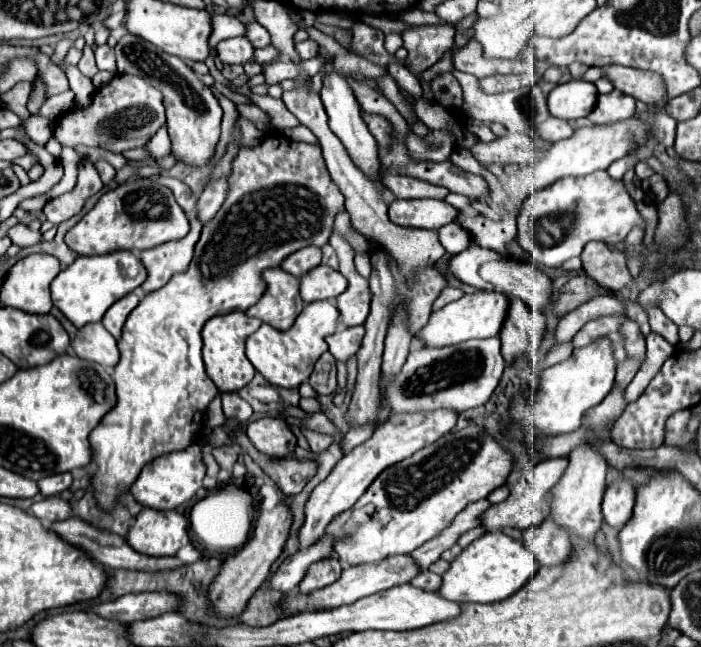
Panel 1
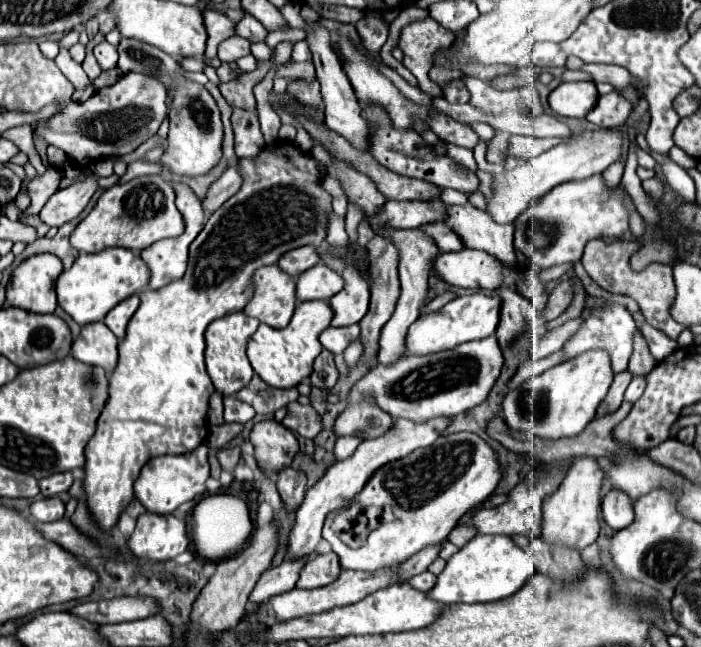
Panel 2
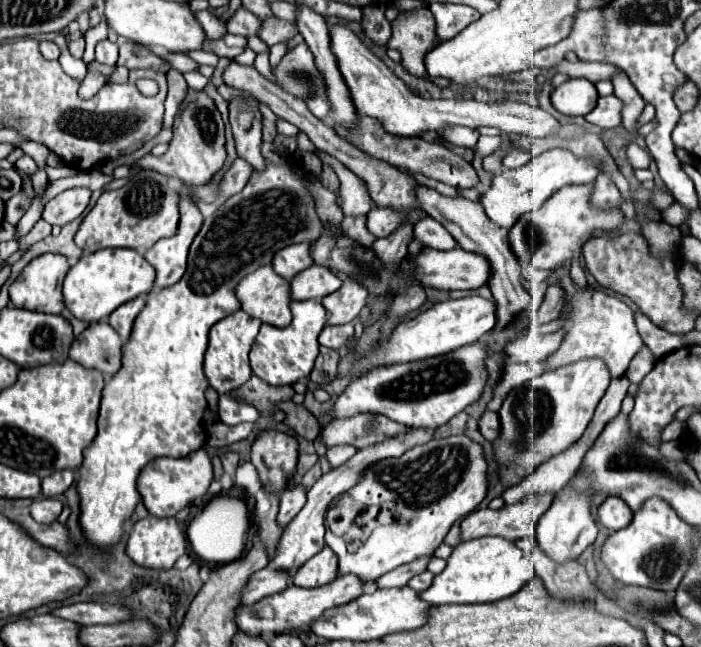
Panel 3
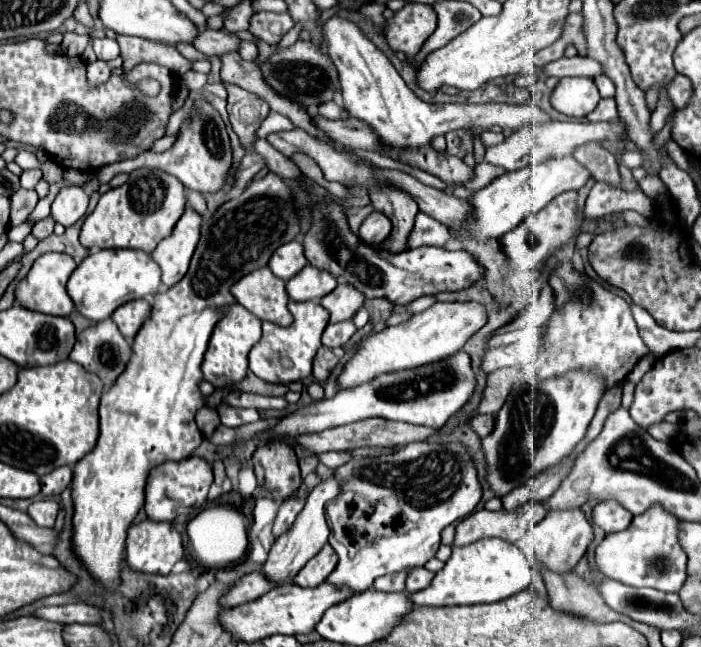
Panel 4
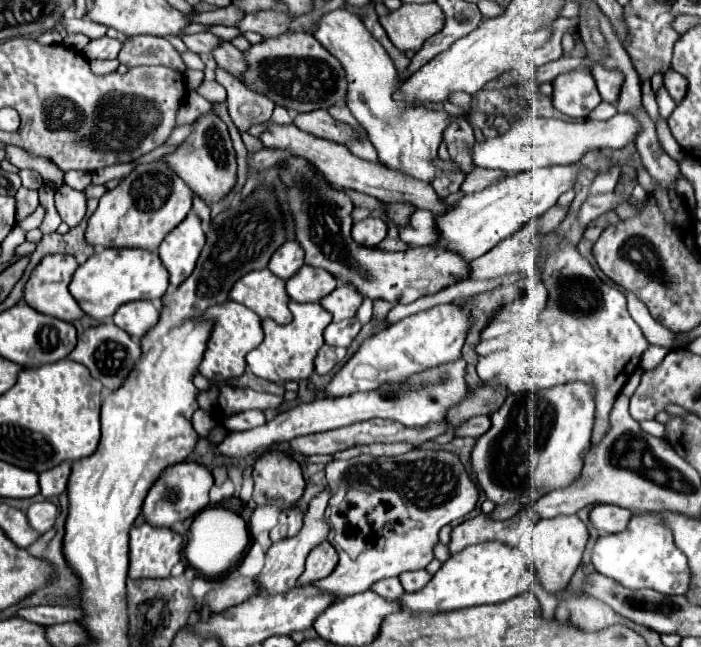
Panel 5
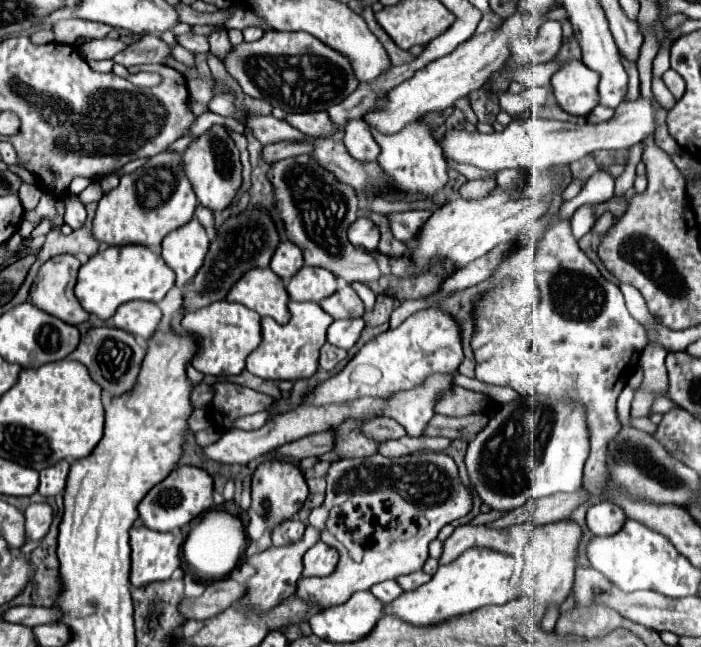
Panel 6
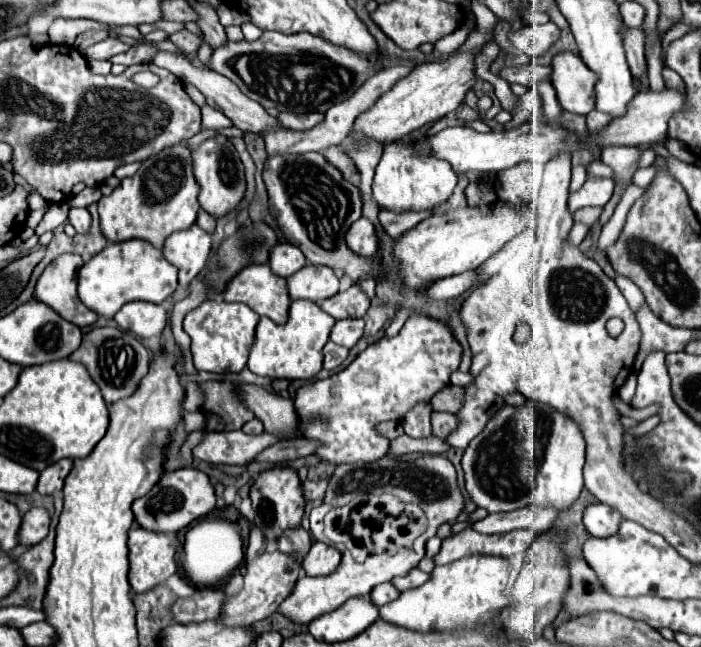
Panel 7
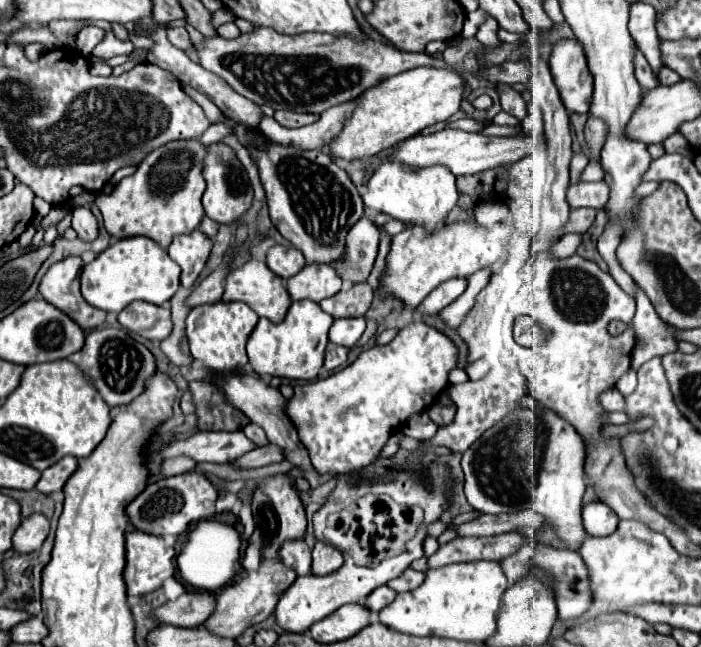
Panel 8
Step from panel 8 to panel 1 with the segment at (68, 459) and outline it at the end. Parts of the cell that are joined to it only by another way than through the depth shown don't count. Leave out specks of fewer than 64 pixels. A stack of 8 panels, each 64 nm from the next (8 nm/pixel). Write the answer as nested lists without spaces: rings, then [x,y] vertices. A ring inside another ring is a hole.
[[[64,472],[64,474],[54,474],[48,478],[42,478],[38,482],[38,488],[40,488],[42,496],[54,496],[54,494],[60,494],[62,490],[68,490],[70,484],[72,484],[72,474]]]

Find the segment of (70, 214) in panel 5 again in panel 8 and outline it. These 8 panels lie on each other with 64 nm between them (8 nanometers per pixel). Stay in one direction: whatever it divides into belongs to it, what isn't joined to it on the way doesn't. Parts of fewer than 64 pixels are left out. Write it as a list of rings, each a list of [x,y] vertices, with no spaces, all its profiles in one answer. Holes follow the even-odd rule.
[[[78,206],[72,210],[72,228],[76,230],[80,240],[84,240],[84,242],[96,240],[98,222],[88,206]]]

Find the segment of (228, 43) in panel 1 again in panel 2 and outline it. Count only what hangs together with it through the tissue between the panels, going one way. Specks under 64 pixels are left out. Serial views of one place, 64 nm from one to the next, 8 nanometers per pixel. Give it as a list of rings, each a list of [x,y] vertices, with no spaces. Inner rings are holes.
[[[230,36],[218,46],[218,58],[222,62],[236,62],[240,56],[250,54],[250,42],[242,36]]]

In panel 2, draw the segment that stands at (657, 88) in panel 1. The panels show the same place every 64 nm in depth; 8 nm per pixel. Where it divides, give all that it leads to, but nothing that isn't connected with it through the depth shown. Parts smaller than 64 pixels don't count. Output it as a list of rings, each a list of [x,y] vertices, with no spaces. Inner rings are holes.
[[[584,64],[580,70],[588,72],[594,82],[608,82],[608,84],[612,84],[618,90],[626,88],[626,86],[634,86],[640,92],[640,88],[636,86],[638,82],[622,66],[614,66],[614,64]]]

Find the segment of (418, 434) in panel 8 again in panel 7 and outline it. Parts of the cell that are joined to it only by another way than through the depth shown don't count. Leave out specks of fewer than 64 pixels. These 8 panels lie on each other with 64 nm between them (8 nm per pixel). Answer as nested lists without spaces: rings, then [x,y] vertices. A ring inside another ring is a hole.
[[[418,404],[414,406],[404,418],[402,418],[402,428],[408,436],[412,438],[428,438],[432,436],[432,424],[430,424],[430,404]]]

